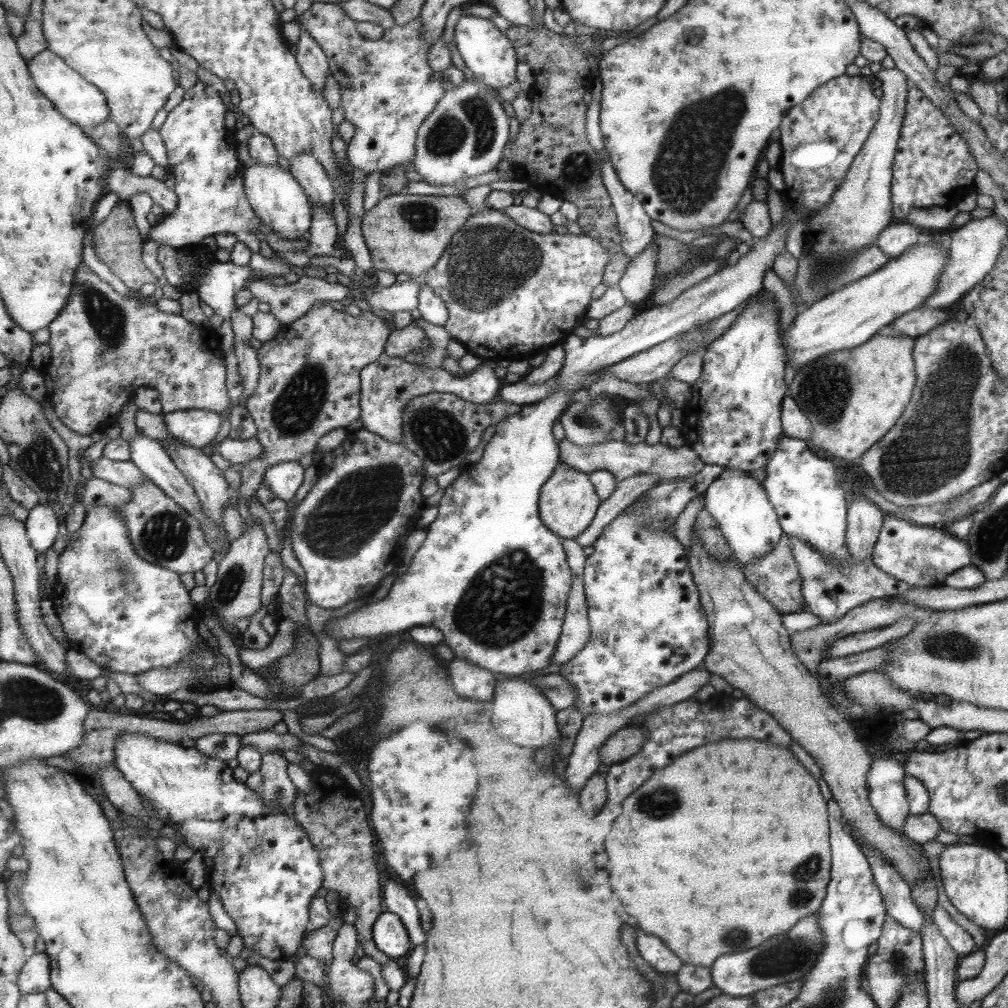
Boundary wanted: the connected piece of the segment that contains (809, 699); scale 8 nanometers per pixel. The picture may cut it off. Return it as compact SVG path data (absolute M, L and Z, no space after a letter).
M693 530L686 560L691 560L694 584L699 584L698 600L710 627L709 654L701 667L717 674L733 689L741 690L755 706L770 713L773 721L790 733L791 739L813 759L854 840L873 846L910 888L921 884L931 875L921 845L885 825L874 812L866 784L871 756L851 724L821 693L816 677L798 660L790 644L790 634L780 621L781 614L746 579L737 562L715 560Z

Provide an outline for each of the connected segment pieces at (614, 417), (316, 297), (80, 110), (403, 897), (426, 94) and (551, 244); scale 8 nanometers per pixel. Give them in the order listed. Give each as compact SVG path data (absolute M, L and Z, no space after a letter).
M594 396L592 400L591 406L571 402L562 416L559 416L564 438L571 444L593 446L607 442L609 432L619 424L619 414L613 410L609 398Z
M307 276L299 277L294 284L286 284L284 288L282 286L275 286L263 282L260 277L255 277L251 282L248 282L245 287L251 293L251 296L255 298L259 303L268 304L270 312L275 319L280 323L281 326L290 324L297 320L297 318L303 316L309 308L312 308L314 302L339 302L346 298L346 296L356 296L358 293L345 285L340 283L328 284L324 279L321 278L309 278Z
M44 50L40 52L34 60L29 63L31 77L35 81L35 85L45 96L54 102L59 112L63 113L69 120L78 124L88 135L93 134L93 130L103 124L103 120L110 118L111 109L107 104L105 93L91 84L86 77L81 76L74 68L66 64L66 61L55 54L52 50Z
M387 880L387 882L385 882L383 886L383 904L386 904L387 912L395 913L399 917L399 920L402 921L402 924L409 933L412 945L417 946L422 942L426 942L426 933L423 932L422 925L419 922L418 907L400 881Z
M312 2L311 6L294 20L300 29L305 29L309 33L323 51L328 73L331 73L331 77L339 83L343 121L355 125L355 132L346 142L345 148L348 170L357 168L369 174L375 170L384 171L411 162L414 158L414 143L417 142L418 128L426 122L427 116L447 92L442 85L446 79L442 77L442 72L435 73L427 64L431 42L423 37L422 21L419 20L419 16L415 16L407 24L399 26L394 24L391 28L382 30L381 38L377 40L361 38L355 28L356 21L353 17L347 16L343 8L339 8L338 3Z
M493 210L473 211L470 218L451 236L441 259L418 283L426 285L447 310L443 329L450 339L460 343L469 354L493 360L528 360L539 350L551 347L565 334L581 326L591 290L601 282L601 274L609 263L610 249L586 233L535 233L515 224L506 213Z

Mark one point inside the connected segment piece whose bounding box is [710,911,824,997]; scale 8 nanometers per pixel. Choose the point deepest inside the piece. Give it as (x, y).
(785, 957)

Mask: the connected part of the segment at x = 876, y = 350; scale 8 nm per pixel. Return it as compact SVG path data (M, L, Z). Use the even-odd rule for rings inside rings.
M881 332L860 346L811 360L795 370L787 386L787 395L811 422L807 444L823 456L857 460L895 424L913 395L917 382L914 340Z

